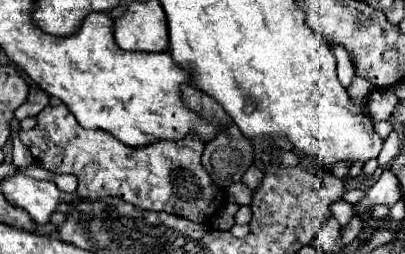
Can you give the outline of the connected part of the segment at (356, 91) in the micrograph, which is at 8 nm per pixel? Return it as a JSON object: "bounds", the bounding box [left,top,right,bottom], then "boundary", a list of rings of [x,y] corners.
{"bounds":[348,79,374,107],"boundary":[[[354,79],[354,83],[350,83],[350,87],[348,87],[348,95],[350,95],[350,99],[358,105],[358,107],[362,107],[364,105],[364,99],[372,93],[374,89],[372,89],[372,83],[366,83],[366,79]]]}

